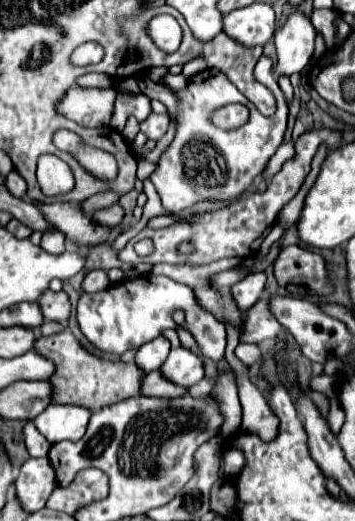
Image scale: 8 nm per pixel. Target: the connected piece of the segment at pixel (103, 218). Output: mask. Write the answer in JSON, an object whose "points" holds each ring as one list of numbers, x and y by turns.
{"points":[[112,205,108,209,100,209,94,213,94,221,100,223,100,225,106,225,106,227,116,227,122,219,124,219,124,209,120,205]]}

